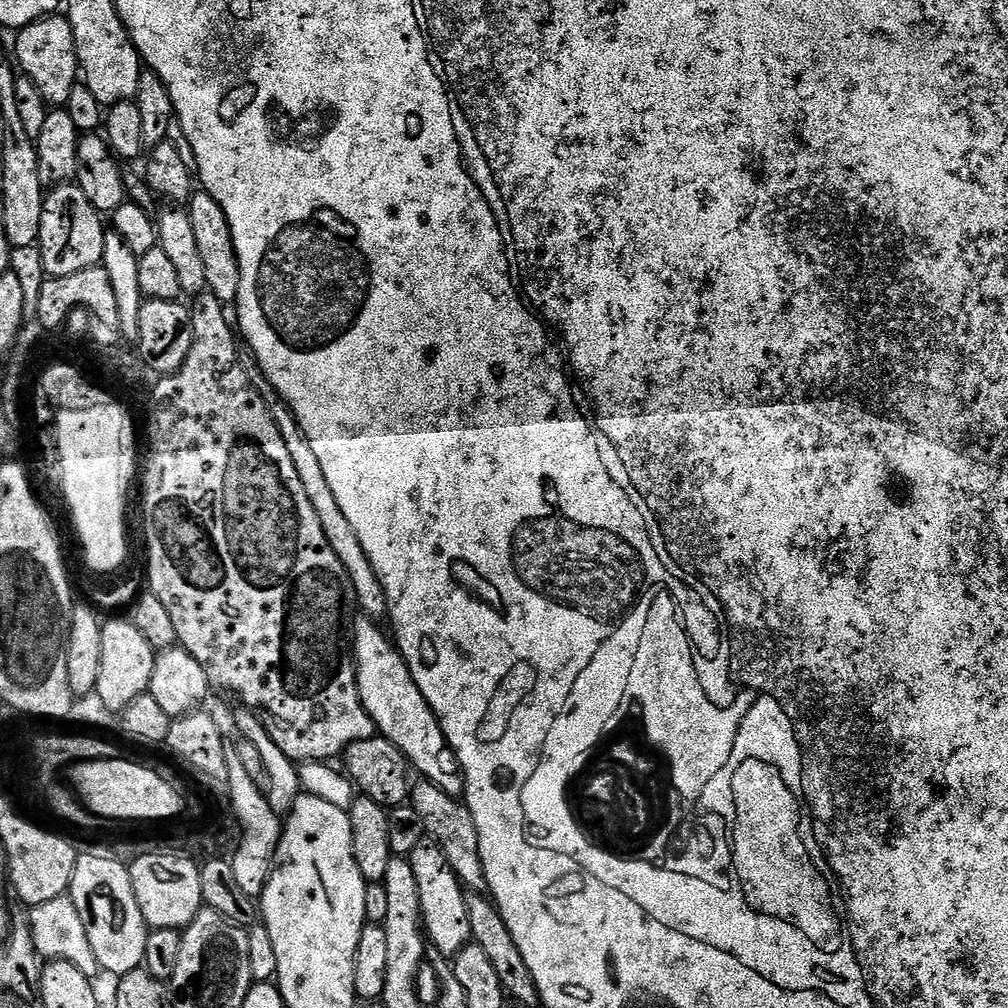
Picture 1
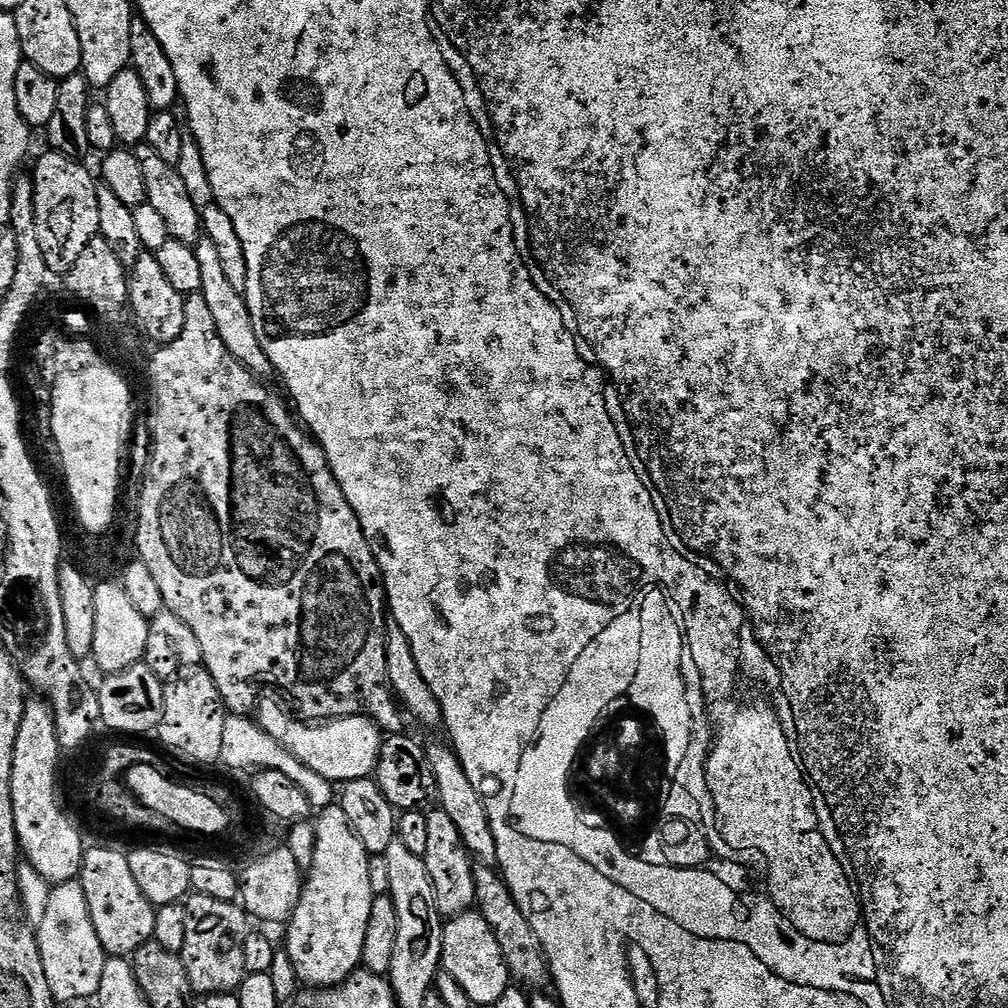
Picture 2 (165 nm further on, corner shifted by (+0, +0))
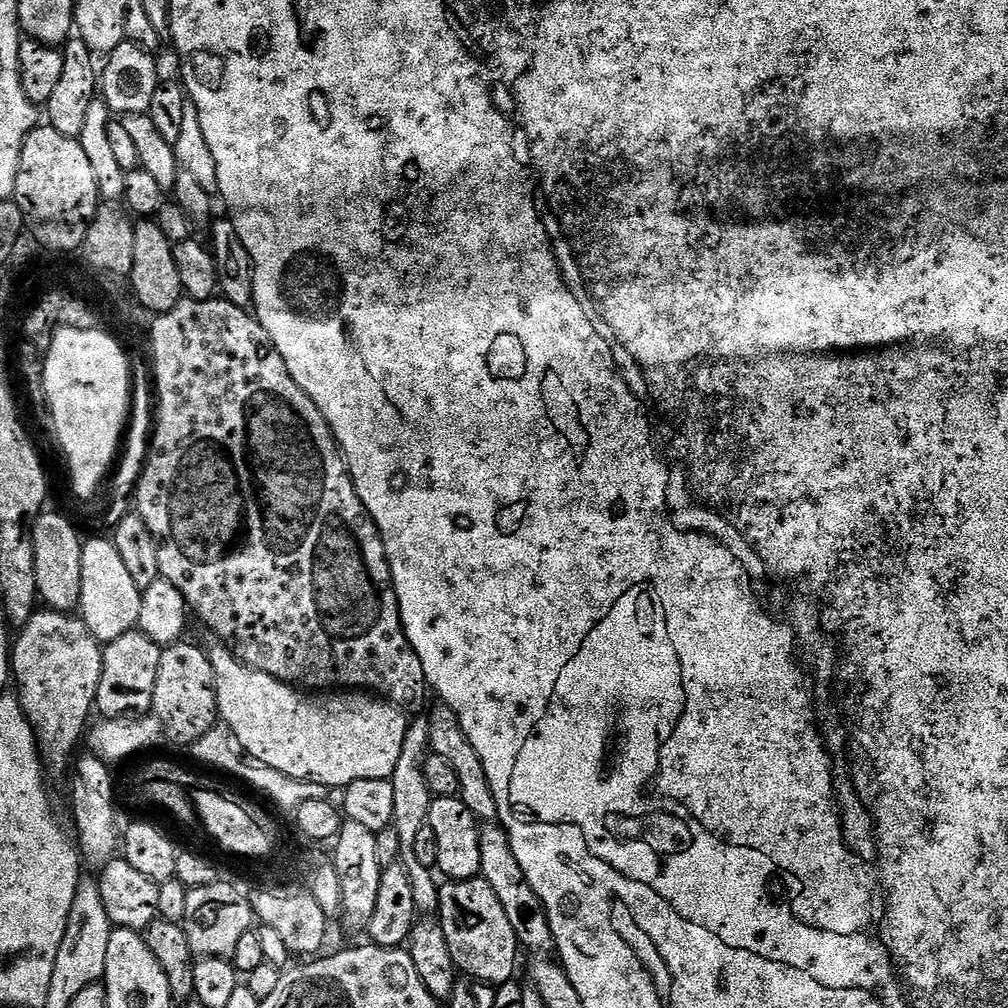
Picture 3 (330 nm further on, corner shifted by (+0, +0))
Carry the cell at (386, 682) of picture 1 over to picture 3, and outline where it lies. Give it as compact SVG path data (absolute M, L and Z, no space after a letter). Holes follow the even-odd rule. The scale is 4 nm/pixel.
M488 822L480 829L480 849L482 850L482 866L480 875L494 889L494 894L498 894L498 902L502 902L502 910L506 910L506 918L510 918L510 926L514 926L516 939L520 941L525 949L528 948L532 954L544 954L547 948L551 949L554 944L554 937L550 928L550 918L548 917L548 906L542 902L538 894L534 894L532 882L526 878L524 865L518 862L516 848L510 846L507 827L496 822Z

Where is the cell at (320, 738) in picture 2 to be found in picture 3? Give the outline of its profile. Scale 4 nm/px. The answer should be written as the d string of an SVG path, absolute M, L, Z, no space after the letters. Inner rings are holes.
M223 643L213 645L207 653L216 675L216 710L245 756L295 780L318 782L328 789L348 787L358 778L386 780L394 774L410 720L392 701L363 690L309 694L246 666Z

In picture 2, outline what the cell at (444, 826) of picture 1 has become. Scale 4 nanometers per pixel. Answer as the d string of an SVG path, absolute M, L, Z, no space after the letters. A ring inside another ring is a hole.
M477 863L474 867L474 890L475 911L480 912L489 923L490 930L494 930L494 938L498 938L498 946L502 949L502 958L506 958L509 977L528 990L547 989L554 980L548 971L548 957L542 950L540 936L534 934L532 920L526 918L518 906L516 895L510 890L507 879L495 867Z

